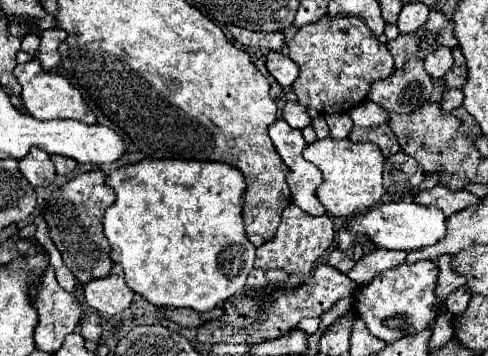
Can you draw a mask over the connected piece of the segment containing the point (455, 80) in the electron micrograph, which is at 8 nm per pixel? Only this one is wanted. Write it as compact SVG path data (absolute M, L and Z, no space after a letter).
M459 46L453 50L453 56L455 56L455 64L453 64L453 68L443 78L445 80L445 90L463 88L463 84L467 80L467 64L465 64L465 56L463 56Z

